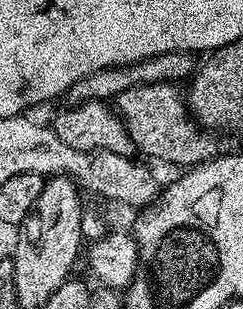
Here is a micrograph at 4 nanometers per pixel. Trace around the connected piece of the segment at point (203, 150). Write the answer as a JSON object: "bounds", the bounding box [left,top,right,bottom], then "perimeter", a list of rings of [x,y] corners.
{"bounds":[116,82,219,168],"perimeter":[[[153,82],[133,86],[120,92],[116,99],[116,113],[139,151],[143,150],[158,162],[171,162],[178,168],[198,166],[219,153],[217,137],[211,136],[194,121],[187,99],[172,82]]]}

